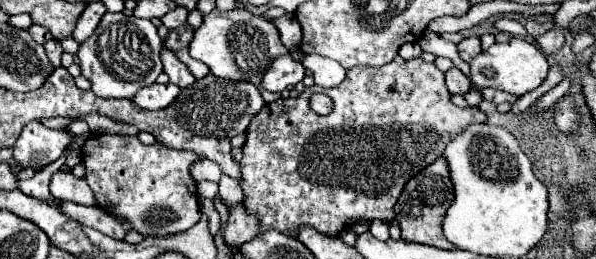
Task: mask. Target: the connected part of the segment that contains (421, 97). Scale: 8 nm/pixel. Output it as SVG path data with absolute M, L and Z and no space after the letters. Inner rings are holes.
M397 55L391 63L377 69L353 67L347 71L347 77L339 87L321 89L311 85L299 97L279 99L265 105L251 121L241 159L243 203L261 219L259 233L273 227L289 237L295 237L295 229L301 225L313 225L325 235L337 235L357 219L389 221L395 217L393 207L405 183L439 159L447 143L459 135L459 131L465 131L467 125L485 121L487 115L477 107L457 107L445 87L445 73L421 57L405 61ZM311 89L313 93L325 93L333 99L335 107L329 115L321 117L309 109Z

